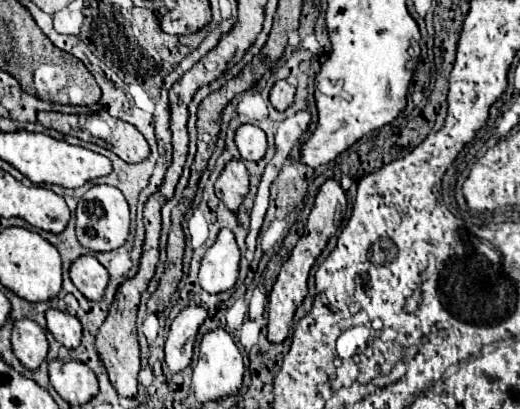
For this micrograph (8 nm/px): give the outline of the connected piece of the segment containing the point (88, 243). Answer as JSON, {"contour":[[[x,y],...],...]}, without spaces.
{"contour":[[[93,186],[87,190],[75,210],[77,220],[77,238],[81,246],[93,250],[93,252],[109,252],[119,248],[127,236],[129,236],[129,206],[123,198],[123,194],[113,186]]]}

